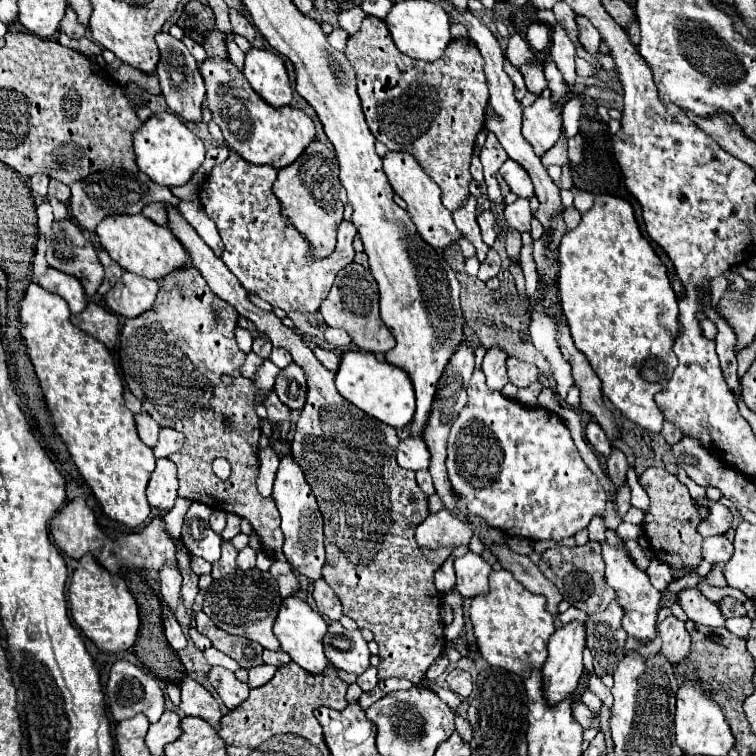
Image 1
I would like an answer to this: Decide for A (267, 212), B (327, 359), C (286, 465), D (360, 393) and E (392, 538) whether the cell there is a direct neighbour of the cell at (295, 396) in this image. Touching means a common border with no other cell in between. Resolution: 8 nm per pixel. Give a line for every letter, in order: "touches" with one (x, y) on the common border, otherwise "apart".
A: apart
B: apart
C: apart
D: apart
E: touches (306, 381)

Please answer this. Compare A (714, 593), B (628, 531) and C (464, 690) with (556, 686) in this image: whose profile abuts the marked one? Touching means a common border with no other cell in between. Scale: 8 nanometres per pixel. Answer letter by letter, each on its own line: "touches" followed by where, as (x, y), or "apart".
A: apart
B: apart
C: apart

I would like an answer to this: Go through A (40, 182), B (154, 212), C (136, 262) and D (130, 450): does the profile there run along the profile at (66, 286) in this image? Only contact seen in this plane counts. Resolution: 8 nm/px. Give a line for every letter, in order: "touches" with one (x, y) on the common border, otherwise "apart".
A: apart
B: apart
C: apart
D: touches (56, 293)

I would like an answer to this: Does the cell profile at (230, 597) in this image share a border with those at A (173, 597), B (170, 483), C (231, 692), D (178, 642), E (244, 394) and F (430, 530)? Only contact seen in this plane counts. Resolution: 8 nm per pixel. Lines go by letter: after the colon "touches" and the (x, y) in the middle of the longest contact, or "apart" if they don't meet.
A: apart
B: apart
C: apart
D: apart
E: touches (276, 583)
F: apart

